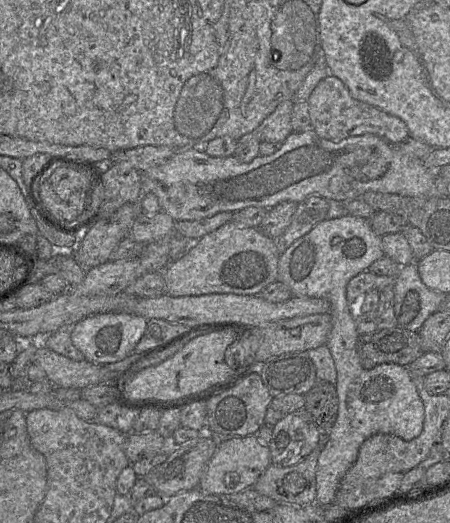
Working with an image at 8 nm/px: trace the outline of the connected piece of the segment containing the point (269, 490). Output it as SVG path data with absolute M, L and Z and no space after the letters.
M318 442L315 449L309 455L295 465L284 467L276 466L271 463L251 488L254 488L260 494L275 500L277 503L292 505L309 505L315 503L316 466L318 457L321 453L321 448L318 447L319 444L320 442Z

